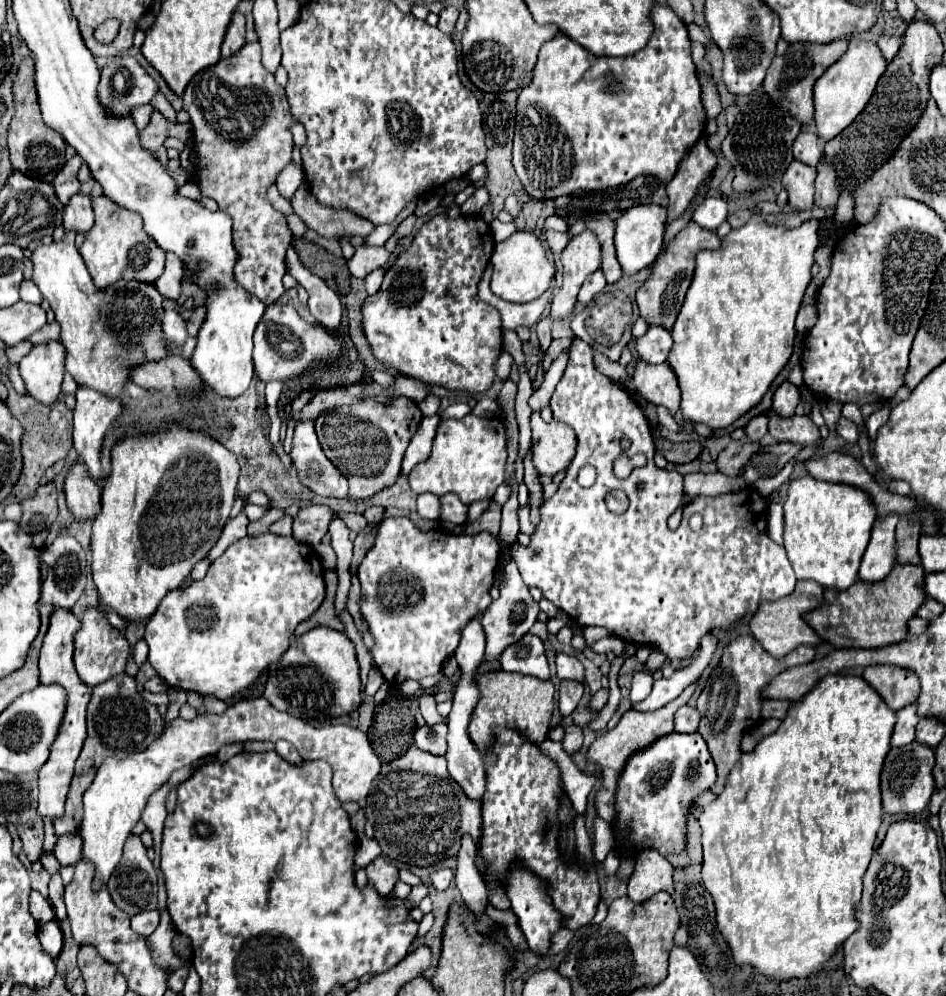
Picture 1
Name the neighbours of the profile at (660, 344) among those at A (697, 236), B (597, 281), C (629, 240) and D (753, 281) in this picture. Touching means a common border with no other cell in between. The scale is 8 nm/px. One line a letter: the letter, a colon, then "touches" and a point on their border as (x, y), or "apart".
A: touches (662, 326)
B: apart
C: apart
D: touches (672, 345)

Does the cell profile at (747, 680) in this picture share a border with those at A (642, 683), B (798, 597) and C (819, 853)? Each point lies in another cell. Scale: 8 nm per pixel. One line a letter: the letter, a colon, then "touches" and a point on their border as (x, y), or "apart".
A: apart
B: touches (771, 653)
C: touches (729, 774)

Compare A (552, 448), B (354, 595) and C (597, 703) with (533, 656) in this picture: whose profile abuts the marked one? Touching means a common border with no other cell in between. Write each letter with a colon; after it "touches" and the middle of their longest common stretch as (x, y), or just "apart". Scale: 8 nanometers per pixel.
A: apart
B: apart
C: apart

